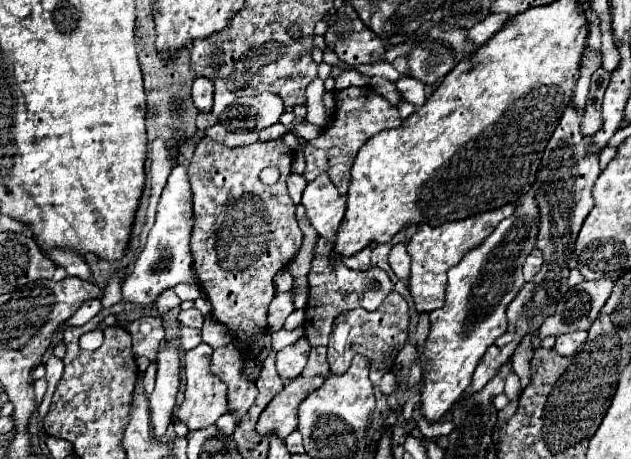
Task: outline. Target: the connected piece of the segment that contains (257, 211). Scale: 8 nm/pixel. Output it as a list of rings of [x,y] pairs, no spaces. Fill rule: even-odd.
[[[204,137],[194,151],[192,163],[188,167],[188,177],[192,183],[194,193],[194,231],[192,231],[192,267],[198,277],[198,283],[212,303],[214,317],[228,327],[228,331],[236,333],[234,343],[214,349],[212,355],[212,371],[228,385],[228,407],[234,409],[236,421],[242,419],[242,415],[250,409],[254,403],[258,389],[254,383],[250,383],[244,375],[244,353],[248,351],[250,339],[266,329],[266,313],[268,305],[276,295],[274,289],[274,275],[288,267],[288,263],[294,259],[294,255],[302,247],[302,231],[296,221],[296,205],[292,203],[286,179],[290,175],[290,163],[292,163],[294,151],[280,139],[276,141],[258,141],[254,145],[244,147],[226,147],[220,145],[208,137]],[[266,167],[278,167],[280,179],[276,185],[268,187],[260,181],[260,171]]]

